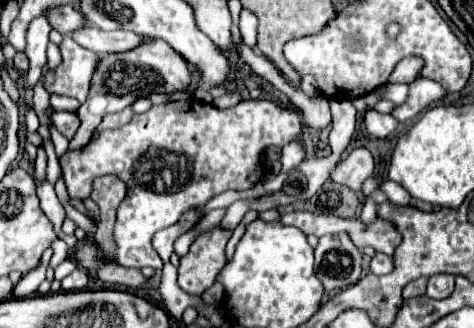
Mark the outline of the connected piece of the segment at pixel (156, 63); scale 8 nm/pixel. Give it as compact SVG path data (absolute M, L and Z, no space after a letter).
M154 39L152 43L148 41L126 53L108 55L106 59L100 61L100 65L92 77L92 87L90 87L88 99L78 109L78 117L82 123L80 123L78 133L70 139L68 151L82 149L84 145L88 145L92 131L96 129L96 125L102 121L102 117L106 113L122 111L126 105L134 103L138 97L150 95L150 93L178 93L178 91L188 93L190 83L192 83L192 71L186 65L186 59L182 59L178 53L174 53L174 49L170 45L166 45L162 39Z

